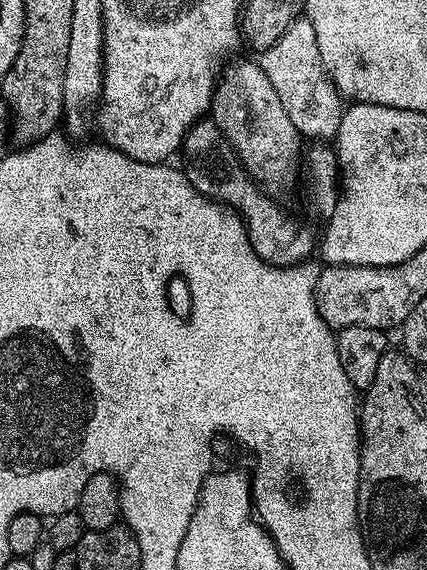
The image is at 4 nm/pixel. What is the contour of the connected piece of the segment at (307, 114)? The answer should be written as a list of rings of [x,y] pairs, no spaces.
[[[308,18],[296,20],[291,27],[285,31],[283,38],[275,42],[263,53],[260,53],[259,63],[263,74],[271,81],[271,87],[274,88],[275,94],[279,94],[279,102],[283,102],[283,110],[287,110],[287,118],[291,118],[295,130],[301,133],[302,137],[308,138],[313,142],[329,142],[336,137],[341,121],[343,111],[343,97],[333,85],[333,79],[325,69],[323,58],[319,54],[319,42],[315,42],[315,26],[311,26]]]

